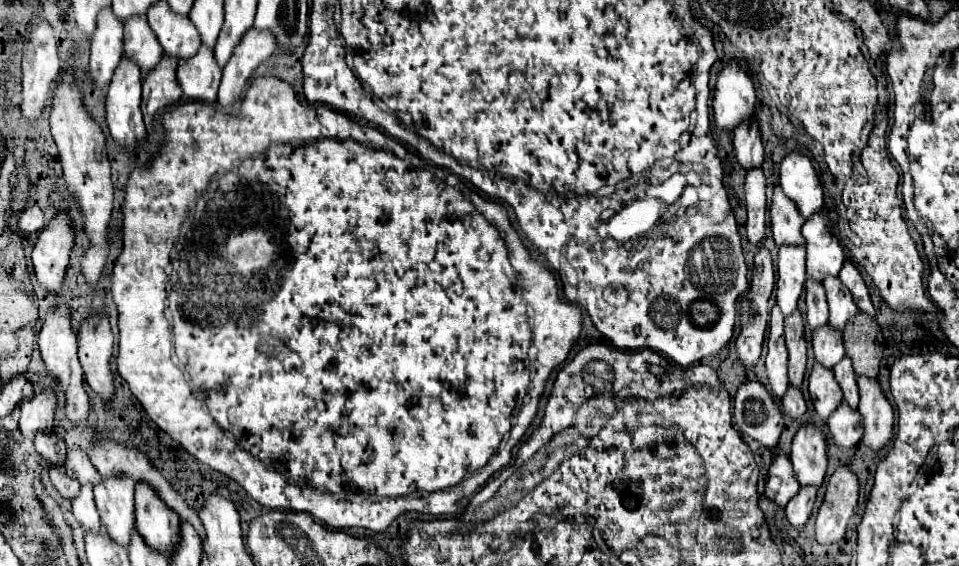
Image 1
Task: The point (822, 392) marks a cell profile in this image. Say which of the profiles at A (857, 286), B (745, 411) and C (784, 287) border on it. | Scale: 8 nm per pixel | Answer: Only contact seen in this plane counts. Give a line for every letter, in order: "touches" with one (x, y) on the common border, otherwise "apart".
A: apart
B: apart
C: apart

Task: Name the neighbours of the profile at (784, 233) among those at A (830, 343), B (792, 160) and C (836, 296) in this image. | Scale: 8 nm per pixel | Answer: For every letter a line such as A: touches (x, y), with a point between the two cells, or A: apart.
A: apart
B: touches (792, 201)
C: apart

